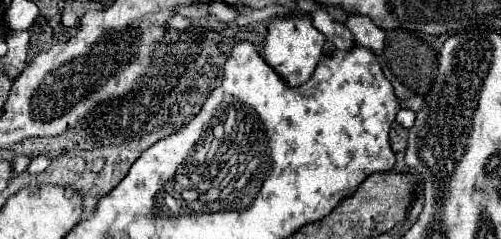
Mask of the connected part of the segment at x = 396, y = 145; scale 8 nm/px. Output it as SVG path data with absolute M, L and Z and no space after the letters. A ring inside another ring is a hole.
M394 122L392 132L390 132L390 144L394 152L402 152L406 146L406 138L408 138L408 130L404 126L400 126L398 122Z

